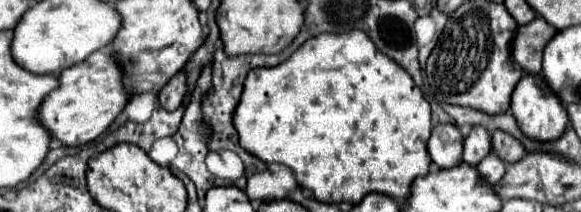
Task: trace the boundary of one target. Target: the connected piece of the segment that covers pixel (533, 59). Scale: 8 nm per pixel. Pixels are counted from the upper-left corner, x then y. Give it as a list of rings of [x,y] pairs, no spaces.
[[[536,17],[534,23],[522,25],[514,37],[512,57],[526,73],[540,73],[542,69],[542,55],[546,43],[556,35],[556,29],[546,23],[544,17]]]

